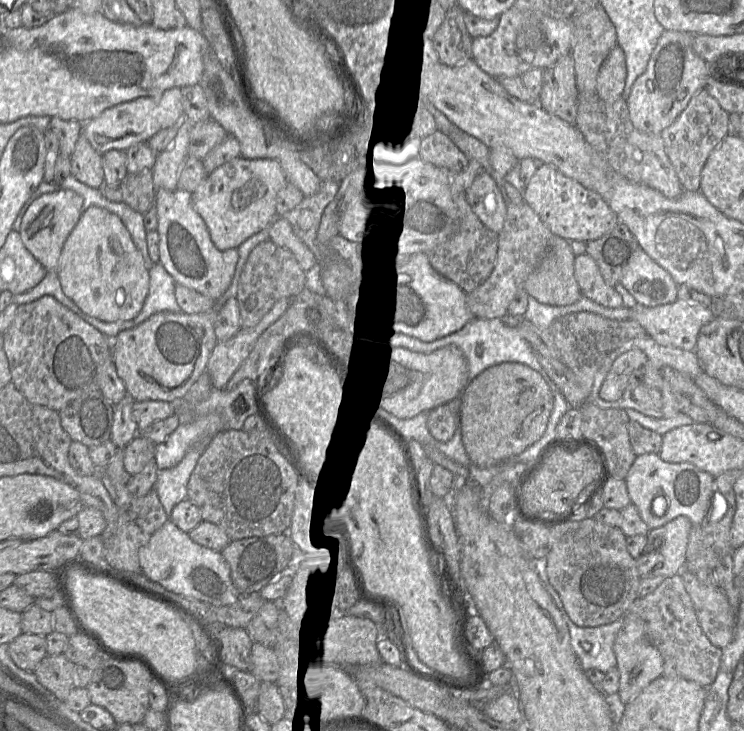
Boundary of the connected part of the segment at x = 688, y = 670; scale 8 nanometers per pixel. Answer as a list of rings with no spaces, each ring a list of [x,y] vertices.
[[[680,574],[665,578],[653,592],[637,598],[628,612],[642,619],[648,641],[662,655],[665,677],[683,678],[705,688],[714,682],[722,649],[714,646],[702,631]]]

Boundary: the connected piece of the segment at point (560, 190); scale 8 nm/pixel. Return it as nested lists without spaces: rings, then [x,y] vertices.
[[[547,163],[536,169],[524,188],[523,199],[554,235],[568,241],[596,240],[618,223],[617,215],[598,193],[585,188]]]

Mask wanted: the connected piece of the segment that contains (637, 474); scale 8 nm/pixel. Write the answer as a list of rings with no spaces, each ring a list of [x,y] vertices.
[[[642,454],[636,456],[624,481],[631,503],[652,530],[679,516],[687,517],[692,525],[700,524],[715,491],[714,478],[690,463],[667,463],[658,454]]]

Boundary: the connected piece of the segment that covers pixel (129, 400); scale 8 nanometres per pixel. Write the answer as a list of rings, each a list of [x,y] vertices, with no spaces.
[[[127,394],[113,407],[111,441],[118,449],[124,449],[139,434],[133,417],[134,402],[133,398]]]

